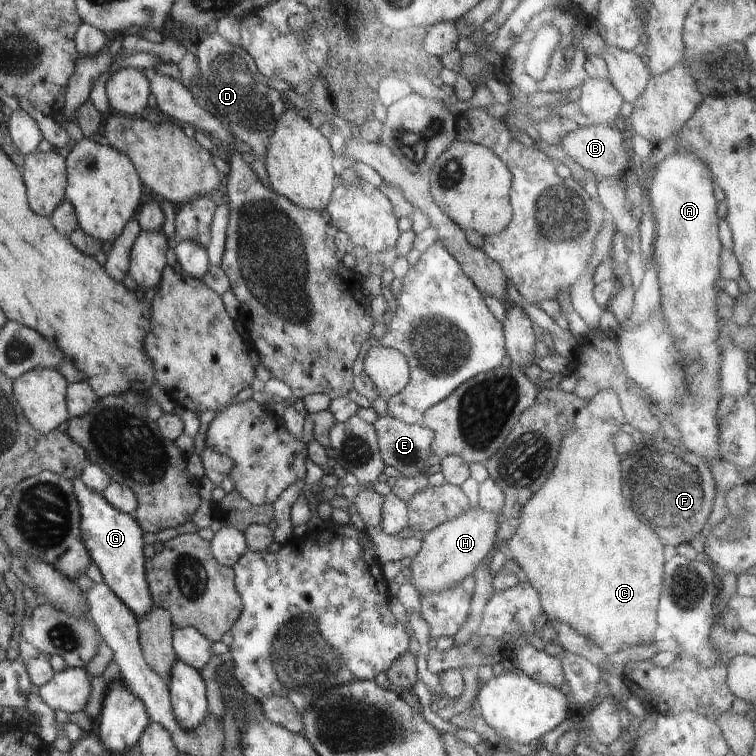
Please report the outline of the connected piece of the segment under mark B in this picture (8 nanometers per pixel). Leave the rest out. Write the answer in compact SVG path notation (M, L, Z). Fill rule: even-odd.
M590 125L570 131L562 138L560 146L567 157L570 157L584 170L590 171L598 179L603 177L622 179L633 168L627 156L626 143L622 137L622 132L616 128L608 128L606 125Z

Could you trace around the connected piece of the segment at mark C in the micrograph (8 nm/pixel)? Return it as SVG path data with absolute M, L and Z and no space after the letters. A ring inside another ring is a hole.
M614 389L602 390L598 392L584 408L577 410L574 420L574 432L568 434L562 440L562 450L558 456L558 464L554 468L554 474L548 478L548 482L530 497L530 500L522 506L521 514L515 522L517 528L514 535L508 539L503 546L508 551L508 557L513 559L522 570L522 576L530 582L532 586L536 586L536 590L542 596L542 608L548 616L548 620L556 620L556 622L564 622L568 626L572 626L578 634L590 638L590 642L599 647L603 652L620 651L622 646L630 647L634 645L648 645L655 642L656 628L656 608L658 608L658 598L660 598L660 590L662 590L662 564L664 564L664 556L662 556L662 544L658 540L658 536L644 526L638 516L632 512L632 508L628 504L624 504L624 496L622 496L622 486L620 486L620 456L614 452L612 446L612 434L616 430L620 430L626 420L622 412L622 406L616 391Z

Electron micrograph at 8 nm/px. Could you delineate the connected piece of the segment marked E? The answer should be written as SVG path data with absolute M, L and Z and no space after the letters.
M390 415L378 417L374 422L378 446L386 468L398 470L404 477L412 478L420 475L427 466L428 458L433 454L430 450L434 434L432 430L422 424L406 424Z

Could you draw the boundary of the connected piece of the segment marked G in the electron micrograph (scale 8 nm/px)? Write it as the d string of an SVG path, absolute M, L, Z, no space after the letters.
M81 477L74 478L71 483L74 486L74 494L80 503L82 515L80 528L91 561L95 562L110 590L137 618L142 618L144 614L150 612L150 608L153 606L145 577L146 559L143 553L145 545L142 539L143 530L134 516L124 514L114 508L102 493L90 490L82 482Z

